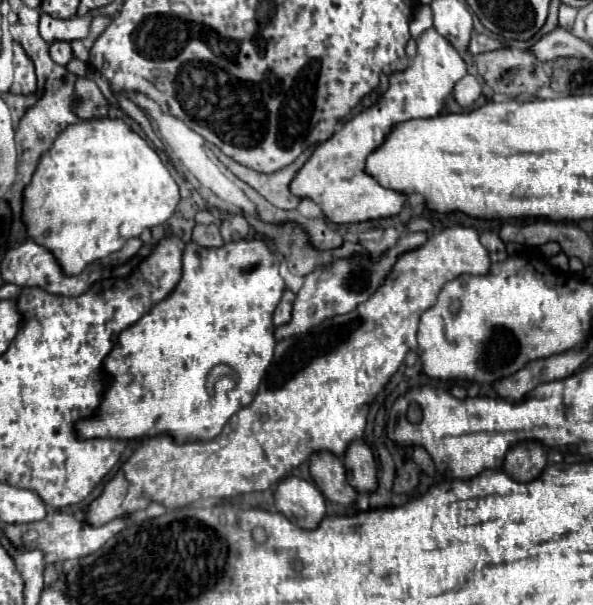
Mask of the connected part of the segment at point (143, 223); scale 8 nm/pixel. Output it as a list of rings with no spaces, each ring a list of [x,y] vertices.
[[[103,119],[65,127],[53,147],[41,155],[29,185],[23,189],[21,219],[27,227],[27,235],[47,251],[53,251],[65,275],[79,275],[89,263],[119,251],[127,239],[139,237],[145,227],[165,223],[177,203],[179,187],[159,153],[121,119]]]

